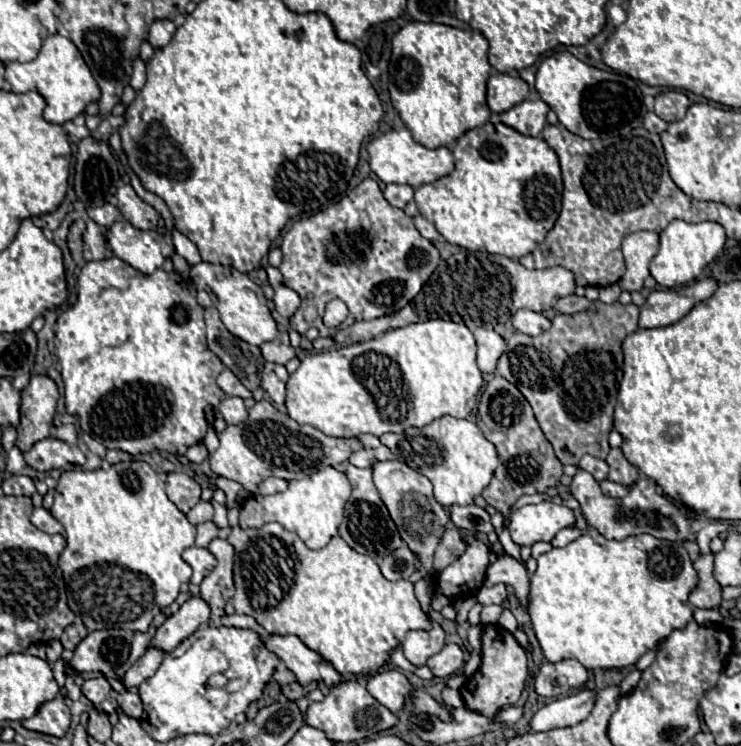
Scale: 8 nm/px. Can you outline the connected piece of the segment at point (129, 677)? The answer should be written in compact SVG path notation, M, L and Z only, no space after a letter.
M148 648L146 654L136 664L132 664L130 670L124 674L124 678L122 678L124 688L126 690L138 688L140 682L144 682L146 678L150 678L156 672L160 662L162 662L162 652L158 648Z

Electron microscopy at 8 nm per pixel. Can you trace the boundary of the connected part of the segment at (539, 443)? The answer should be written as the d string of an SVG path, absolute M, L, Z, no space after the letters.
M496 374L484 388L478 402L478 420L484 436L496 446L500 464L494 472L494 480L484 488L482 496L486 504L494 506L498 512L508 516L510 508L524 494L544 494L548 488L556 486L562 476L562 464L556 458L550 442L542 434L528 400L522 392Z

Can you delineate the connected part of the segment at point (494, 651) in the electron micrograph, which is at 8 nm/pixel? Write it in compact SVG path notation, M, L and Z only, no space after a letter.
M486 624L482 630L482 664L474 672L474 676L470 676L468 684L460 690L464 706L482 716L492 716L500 708L514 706L518 702L526 678L528 678L528 666L524 648L500 624Z

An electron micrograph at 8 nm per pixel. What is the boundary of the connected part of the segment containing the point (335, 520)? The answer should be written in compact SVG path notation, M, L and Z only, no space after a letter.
M328 466L302 480L290 480L284 492L246 498L240 508L240 528L260 528L266 522L278 522L286 530L296 532L308 548L318 550L324 548L332 536L338 534L338 526L344 518L344 504L350 492L352 486L348 484L344 472Z

